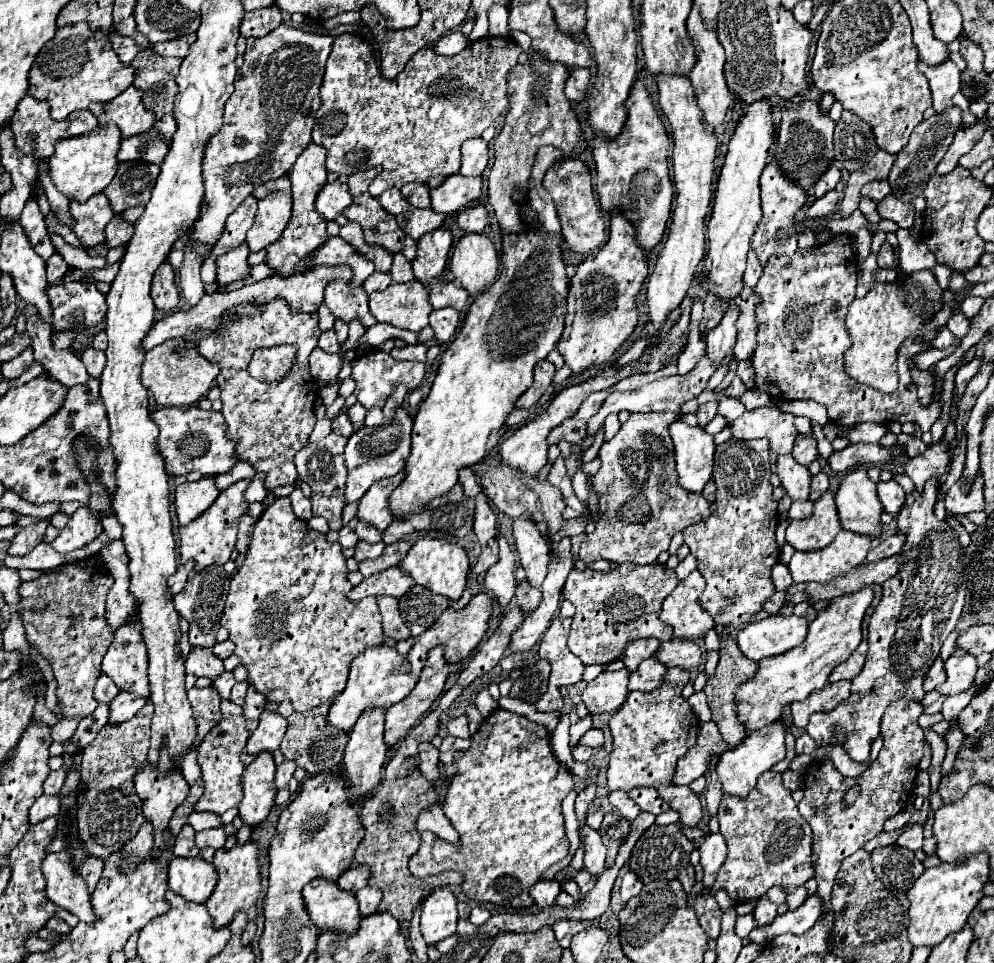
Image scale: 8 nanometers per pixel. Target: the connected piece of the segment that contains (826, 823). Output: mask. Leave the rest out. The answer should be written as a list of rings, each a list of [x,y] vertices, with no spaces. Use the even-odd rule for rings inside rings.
[[[901,698],[895,700],[881,720],[881,738],[883,748],[877,760],[857,778],[845,778],[833,764],[829,756],[813,760],[803,776],[803,800],[799,802],[801,816],[809,822],[813,830],[813,866],[815,880],[819,884],[817,894],[823,898],[823,912],[829,908],[831,888],[835,876],[841,868],[841,862],[865,846],[883,830],[883,822],[907,804],[913,780],[917,776],[917,766],[923,756],[923,728],[917,724],[917,718],[923,714],[923,704]],[[853,786],[859,786],[859,796],[853,804],[845,804],[845,794]]]

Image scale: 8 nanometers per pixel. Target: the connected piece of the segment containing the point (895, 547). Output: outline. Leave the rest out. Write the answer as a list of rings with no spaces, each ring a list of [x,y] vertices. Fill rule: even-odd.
[[[899,534],[887,536],[879,546],[871,548],[871,552],[867,554],[867,558],[865,558],[863,564],[871,564],[875,560],[883,560],[883,558],[895,556],[895,554],[899,554],[899,550],[901,550],[903,544],[905,544],[905,536],[899,536]]]

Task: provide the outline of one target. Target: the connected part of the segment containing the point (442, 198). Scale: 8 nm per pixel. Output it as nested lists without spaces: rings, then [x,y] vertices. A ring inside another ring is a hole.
[[[461,174],[445,178],[445,182],[431,190],[431,208],[441,214],[455,214],[481,196],[483,180],[465,178]]]

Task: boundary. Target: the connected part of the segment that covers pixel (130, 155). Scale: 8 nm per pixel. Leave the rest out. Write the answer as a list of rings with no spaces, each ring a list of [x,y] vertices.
[[[151,128],[139,136],[123,138],[117,160],[119,162],[143,160],[143,162],[151,162],[151,164],[161,164],[167,150],[169,150],[169,146],[163,140],[163,136],[159,136],[159,132],[155,128]]]

